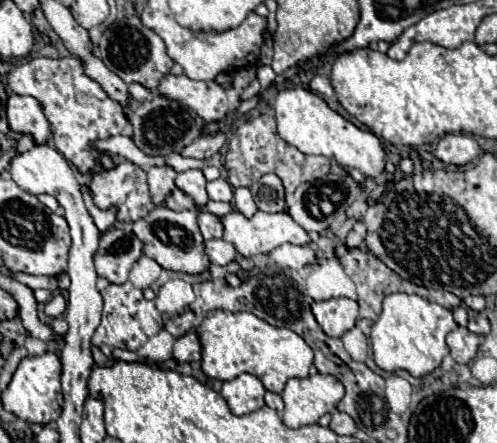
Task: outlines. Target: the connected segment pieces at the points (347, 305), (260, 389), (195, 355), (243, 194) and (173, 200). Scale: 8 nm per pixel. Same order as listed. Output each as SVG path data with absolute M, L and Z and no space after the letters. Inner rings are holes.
M332 298L324 302L314 302L312 312L330 338L340 338L344 332L352 330L358 320L358 302L350 298Z
M242 374L230 382L224 382L220 394L228 402L228 408L236 414L250 414L264 406L264 394L266 388L262 382L252 374Z
M192 330L174 342L174 358L178 360L178 364L200 360L200 354L202 354L200 338L196 338L196 332Z
M236 188L236 190L234 190L234 204L236 204L236 208L238 208L246 218L252 218L252 216L256 214L256 210L258 210L248 188Z
M174 190L172 196L164 202L164 206L172 208L172 210L188 210L188 208L194 208L194 200L190 196L186 196L182 190Z

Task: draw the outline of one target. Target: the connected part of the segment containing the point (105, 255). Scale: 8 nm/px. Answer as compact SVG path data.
M112 228L102 234L100 246L94 254L96 274L108 278L112 284L122 284L128 280L128 272L140 256L142 242L130 230Z

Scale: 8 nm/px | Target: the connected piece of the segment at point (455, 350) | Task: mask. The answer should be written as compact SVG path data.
M456 328L446 336L446 344L450 348L450 356L458 364L468 364L474 360L478 346L480 346L480 336L472 334L468 328Z

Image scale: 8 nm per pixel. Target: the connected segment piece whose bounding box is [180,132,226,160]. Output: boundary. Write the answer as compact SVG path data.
M218 132L218 134L208 134L208 136L198 138L198 140L192 142L190 146L186 146L180 154L186 156L186 158L208 160L208 158L212 158L212 156L222 148L224 142L226 142L226 134L222 134L222 132Z

